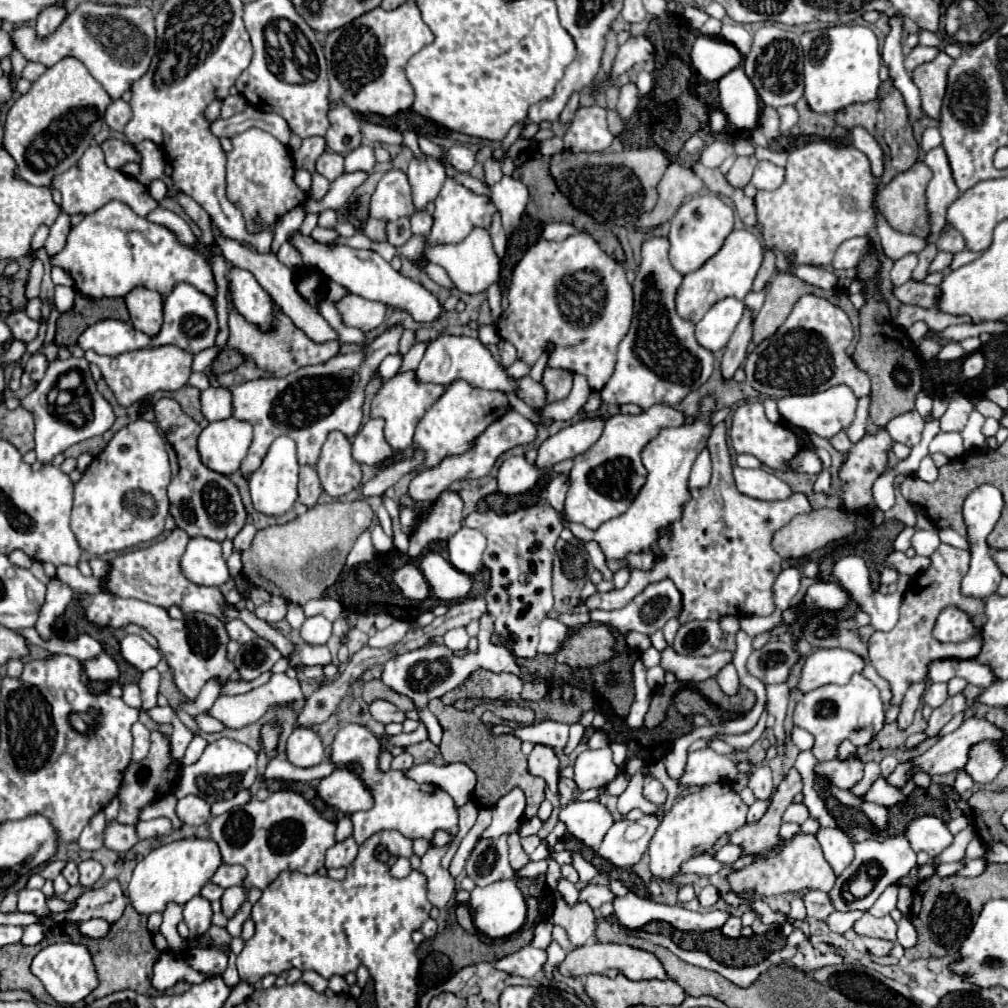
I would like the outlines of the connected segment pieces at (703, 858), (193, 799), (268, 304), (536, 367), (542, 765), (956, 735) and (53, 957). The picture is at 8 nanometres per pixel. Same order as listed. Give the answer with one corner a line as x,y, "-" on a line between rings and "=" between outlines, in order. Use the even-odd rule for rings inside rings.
700,855
700,857
692,857
688,861
682,863
680,867
680,875
690,875
690,873
696,873
696,875
712,875
720,869
720,863
714,861
710,855
=
188,795
188,797
180,799
178,807
176,807
176,813
182,819
182,823
192,825
192,827
204,825
212,817
210,815
210,803
206,803
204,799
200,799
196,795
=
232,267
228,271
228,293
232,305
250,321
258,323
258,327
266,329
270,327
270,315
272,315
272,299
270,295
260,287
260,283
250,275
250,271
=
550,343
550,345
548,345
548,351
546,351
546,353
544,353
544,355
542,355
534,365
532,365
530,377
532,377
534,381
540,381
540,379
542,379
542,373
544,373
544,369
548,367
548,355
550,355
550,351
552,351
552,349
554,349
554,345
=
534,745
532,753
528,755
528,771
532,775
542,777
551,791
556,793
558,783
558,757
546,745
=
968,717
962,725
950,733
940,737
926,753
912,759
918,767
922,767
928,775
942,775
950,771
958,771
968,763
970,747
980,741
1004,741
1004,731
980,717
=
74,943
50,945
50,951
38,953
32,959
30,971
42,981
46,991
62,1005
72,1005
72,1003
82,1001
98,985
98,977
96,977
90,953
86,951
86,947
74,945

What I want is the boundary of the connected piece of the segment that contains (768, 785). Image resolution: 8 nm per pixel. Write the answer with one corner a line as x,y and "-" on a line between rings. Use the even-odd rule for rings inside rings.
762,765
762,767
756,767
752,771
752,777
750,777
750,783
748,787
752,789
754,797
756,799
768,799
774,791
774,783
772,783
772,771
768,765

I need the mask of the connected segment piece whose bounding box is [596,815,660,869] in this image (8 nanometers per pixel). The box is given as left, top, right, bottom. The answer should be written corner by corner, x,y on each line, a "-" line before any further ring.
644,815
638,821
620,819
608,829
596,853
616,867
628,869
640,861
658,825
660,819
654,815

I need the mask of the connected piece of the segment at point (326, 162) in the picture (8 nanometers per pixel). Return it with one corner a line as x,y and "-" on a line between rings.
326,151
316,159
316,171
324,175
328,181
334,181
344,173
344,157
338,153

